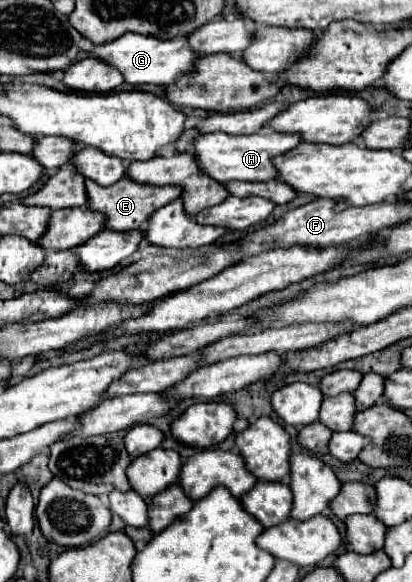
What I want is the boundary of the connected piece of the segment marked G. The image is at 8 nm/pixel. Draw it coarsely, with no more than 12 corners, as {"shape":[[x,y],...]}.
{"shape":[[124,34],[88,56],[130,86],[168,84],[198,54],[186,38]]}

